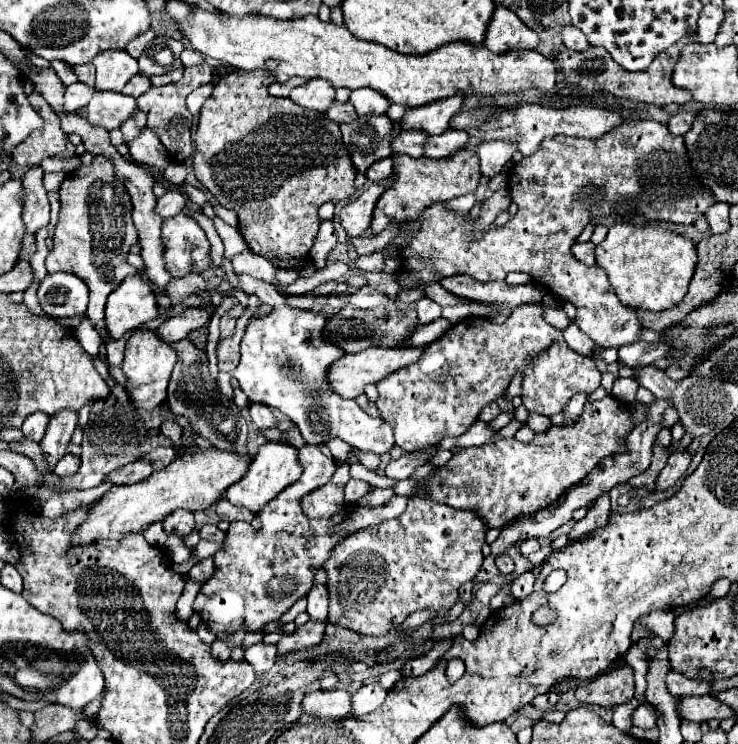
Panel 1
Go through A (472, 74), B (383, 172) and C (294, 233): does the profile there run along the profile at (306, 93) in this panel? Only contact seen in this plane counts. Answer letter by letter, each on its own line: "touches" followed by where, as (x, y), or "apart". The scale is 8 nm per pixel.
A: touches (322, 80)
B: apart
C: touches (305, 107)

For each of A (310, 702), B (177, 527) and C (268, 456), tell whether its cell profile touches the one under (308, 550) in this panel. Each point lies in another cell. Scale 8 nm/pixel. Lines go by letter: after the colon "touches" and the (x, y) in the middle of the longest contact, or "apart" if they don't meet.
A: apart
B: apart
C: touches (288, 485)

